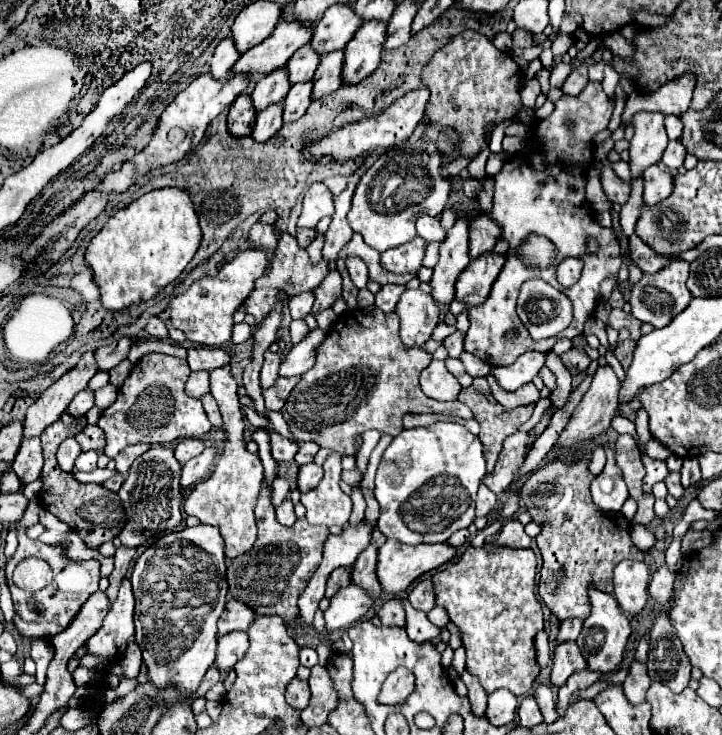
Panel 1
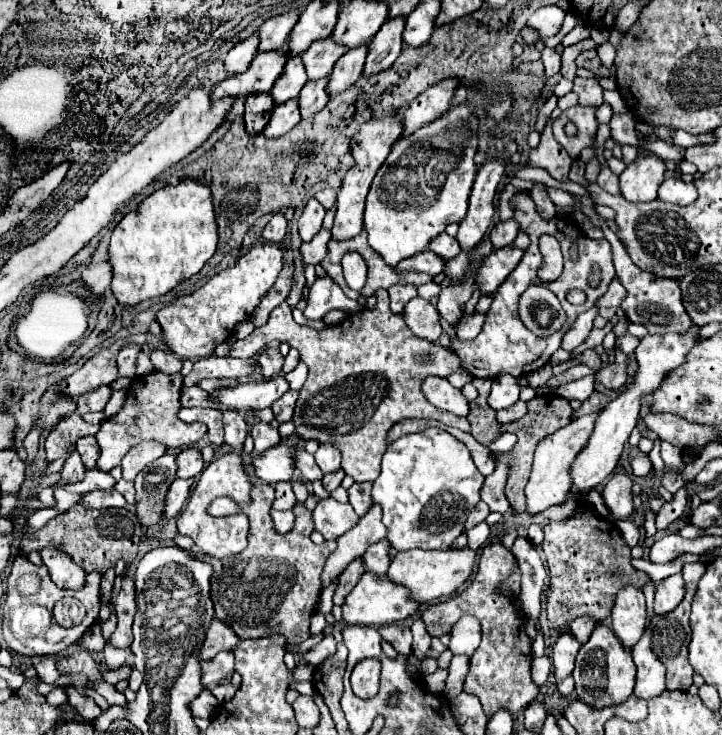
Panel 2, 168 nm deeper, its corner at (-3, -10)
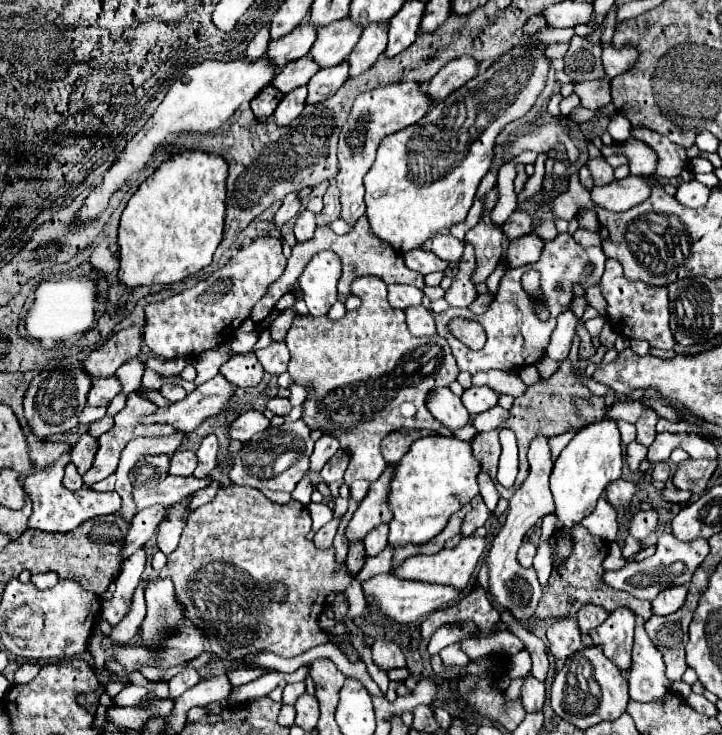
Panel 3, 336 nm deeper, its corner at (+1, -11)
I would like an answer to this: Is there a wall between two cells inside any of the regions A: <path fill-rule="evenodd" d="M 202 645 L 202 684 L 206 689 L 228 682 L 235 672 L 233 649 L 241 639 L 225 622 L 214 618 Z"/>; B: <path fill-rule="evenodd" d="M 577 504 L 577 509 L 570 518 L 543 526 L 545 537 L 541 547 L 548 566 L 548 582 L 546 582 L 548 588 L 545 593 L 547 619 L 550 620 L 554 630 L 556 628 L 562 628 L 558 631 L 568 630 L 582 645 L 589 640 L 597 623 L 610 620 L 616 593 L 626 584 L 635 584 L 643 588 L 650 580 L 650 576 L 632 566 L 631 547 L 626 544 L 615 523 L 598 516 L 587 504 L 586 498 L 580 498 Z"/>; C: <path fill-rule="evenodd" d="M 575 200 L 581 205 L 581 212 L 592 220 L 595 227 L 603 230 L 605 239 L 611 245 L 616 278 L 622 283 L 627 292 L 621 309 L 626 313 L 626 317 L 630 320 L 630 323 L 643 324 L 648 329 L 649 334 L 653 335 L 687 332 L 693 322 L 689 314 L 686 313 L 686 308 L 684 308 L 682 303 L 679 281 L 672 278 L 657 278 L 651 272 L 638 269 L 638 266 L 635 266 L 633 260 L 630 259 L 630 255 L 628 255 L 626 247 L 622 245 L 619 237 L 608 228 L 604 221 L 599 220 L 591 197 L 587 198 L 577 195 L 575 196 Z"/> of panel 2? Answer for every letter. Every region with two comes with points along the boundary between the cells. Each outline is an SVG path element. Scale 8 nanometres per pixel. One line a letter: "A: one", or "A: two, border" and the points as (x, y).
A: two, border (232, 651), (220, 651), (203, 661)
B: two, border (597, 622), (587, 615), (582, 615), (576, 617), (568, 625), (568, 629)
C: one

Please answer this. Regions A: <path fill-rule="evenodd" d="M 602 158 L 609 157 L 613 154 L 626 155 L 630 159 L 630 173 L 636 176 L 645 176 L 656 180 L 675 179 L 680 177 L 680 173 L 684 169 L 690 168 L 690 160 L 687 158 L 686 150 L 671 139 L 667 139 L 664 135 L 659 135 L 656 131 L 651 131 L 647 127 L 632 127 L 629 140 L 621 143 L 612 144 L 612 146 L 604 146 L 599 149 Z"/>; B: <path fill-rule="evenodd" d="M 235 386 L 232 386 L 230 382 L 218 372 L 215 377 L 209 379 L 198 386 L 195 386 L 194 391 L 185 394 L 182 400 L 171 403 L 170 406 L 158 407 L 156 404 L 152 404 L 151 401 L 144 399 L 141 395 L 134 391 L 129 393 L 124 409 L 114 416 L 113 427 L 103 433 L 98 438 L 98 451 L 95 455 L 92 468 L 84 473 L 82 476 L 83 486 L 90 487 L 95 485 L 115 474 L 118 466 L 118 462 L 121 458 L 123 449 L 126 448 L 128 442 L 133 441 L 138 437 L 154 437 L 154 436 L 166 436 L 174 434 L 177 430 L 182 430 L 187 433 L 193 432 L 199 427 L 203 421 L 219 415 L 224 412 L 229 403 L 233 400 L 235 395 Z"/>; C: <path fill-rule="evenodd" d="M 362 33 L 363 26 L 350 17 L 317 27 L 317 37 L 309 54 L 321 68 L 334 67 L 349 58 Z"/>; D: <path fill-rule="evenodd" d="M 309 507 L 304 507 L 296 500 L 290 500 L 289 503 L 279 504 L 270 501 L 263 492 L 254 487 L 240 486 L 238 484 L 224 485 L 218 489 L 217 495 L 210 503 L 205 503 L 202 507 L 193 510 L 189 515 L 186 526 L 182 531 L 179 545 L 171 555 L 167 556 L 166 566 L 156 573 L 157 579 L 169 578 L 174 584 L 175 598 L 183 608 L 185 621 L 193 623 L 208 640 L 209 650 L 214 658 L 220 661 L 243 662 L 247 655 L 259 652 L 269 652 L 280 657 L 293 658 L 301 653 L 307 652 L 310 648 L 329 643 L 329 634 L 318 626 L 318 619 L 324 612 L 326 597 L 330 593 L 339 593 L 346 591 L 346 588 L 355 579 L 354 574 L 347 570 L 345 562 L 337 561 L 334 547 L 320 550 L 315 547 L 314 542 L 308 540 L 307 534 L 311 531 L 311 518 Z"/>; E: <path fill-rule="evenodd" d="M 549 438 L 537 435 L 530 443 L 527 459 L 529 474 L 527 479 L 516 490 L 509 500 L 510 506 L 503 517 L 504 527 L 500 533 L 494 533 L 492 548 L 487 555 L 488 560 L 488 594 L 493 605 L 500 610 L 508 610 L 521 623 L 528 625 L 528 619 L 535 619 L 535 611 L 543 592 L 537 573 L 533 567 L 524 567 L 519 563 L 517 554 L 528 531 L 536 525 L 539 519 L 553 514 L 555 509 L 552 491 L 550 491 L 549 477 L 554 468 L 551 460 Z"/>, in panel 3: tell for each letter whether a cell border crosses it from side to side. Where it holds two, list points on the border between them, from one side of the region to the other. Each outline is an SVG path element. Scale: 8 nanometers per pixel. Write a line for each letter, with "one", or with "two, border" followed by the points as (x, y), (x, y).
A: two, border (629, 139), (642, 140), (655, 152), (657, 165), (653, 171), (654, 177)
B: two, border (159, 408), (150, 414), (146, 414), (140, 420), (143, 423), (170, 424), (176, 430)
C: one
D: one
E: one

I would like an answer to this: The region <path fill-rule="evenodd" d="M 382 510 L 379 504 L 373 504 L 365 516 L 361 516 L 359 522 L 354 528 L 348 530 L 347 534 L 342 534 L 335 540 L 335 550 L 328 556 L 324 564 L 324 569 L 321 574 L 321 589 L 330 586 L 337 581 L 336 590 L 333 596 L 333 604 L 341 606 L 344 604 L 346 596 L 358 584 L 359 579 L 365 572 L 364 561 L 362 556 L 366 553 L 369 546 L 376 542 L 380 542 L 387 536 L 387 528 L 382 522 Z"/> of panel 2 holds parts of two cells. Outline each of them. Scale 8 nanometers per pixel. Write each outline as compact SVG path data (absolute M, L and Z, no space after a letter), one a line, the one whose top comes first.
M373 504L354 528L335 540L335 550L328 556L321 574L321 589L337 581L351 562L362 559L369 546L386 538L387 528L382 522L382 515L381 506Z
M362 559L354 560L342 574L338 576L336 590L333 596L333 604L341 606L344 604L346 596L350 594L350 591L354 589L354 586L358 584L359 579L365 572L364 561Z

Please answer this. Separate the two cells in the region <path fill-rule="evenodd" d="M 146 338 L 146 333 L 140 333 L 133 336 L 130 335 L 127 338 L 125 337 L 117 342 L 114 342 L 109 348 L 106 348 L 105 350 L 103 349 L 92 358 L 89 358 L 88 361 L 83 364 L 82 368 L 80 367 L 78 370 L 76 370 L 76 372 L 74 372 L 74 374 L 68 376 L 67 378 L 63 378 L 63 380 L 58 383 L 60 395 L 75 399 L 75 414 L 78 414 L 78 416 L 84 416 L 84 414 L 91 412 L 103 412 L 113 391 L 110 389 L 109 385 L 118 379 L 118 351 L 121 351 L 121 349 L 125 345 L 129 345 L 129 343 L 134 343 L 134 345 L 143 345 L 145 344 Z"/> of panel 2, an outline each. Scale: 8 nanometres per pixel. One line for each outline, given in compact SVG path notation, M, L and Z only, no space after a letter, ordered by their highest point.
M140 333L127 338L122 338L114 342L109 348L103 349L92 358L89 358L82 368L80 367L74 374L63 378L58 383L60 395L78 399L81 394L94 391L99 386L112 384L117 376L117 354L118 351L129 343L134 345L145 344L146 333Z
M109 385L99 386L97 390L81 394L78 399L75 399L76 409L75 414L84 416L91 412L103 412L112 391Z

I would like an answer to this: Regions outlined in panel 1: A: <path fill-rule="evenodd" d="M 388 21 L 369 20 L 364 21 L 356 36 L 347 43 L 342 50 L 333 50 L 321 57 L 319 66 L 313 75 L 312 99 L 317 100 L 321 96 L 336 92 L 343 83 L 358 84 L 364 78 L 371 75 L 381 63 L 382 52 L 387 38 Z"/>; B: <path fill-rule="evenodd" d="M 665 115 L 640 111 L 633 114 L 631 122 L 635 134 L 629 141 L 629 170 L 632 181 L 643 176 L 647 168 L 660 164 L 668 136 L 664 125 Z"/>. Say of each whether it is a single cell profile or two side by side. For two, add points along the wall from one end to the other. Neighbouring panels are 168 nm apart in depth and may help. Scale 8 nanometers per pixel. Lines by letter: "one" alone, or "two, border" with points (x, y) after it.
A: two, border (344, 49), (341, 73), (341, 80), (343, 82)
B: one

